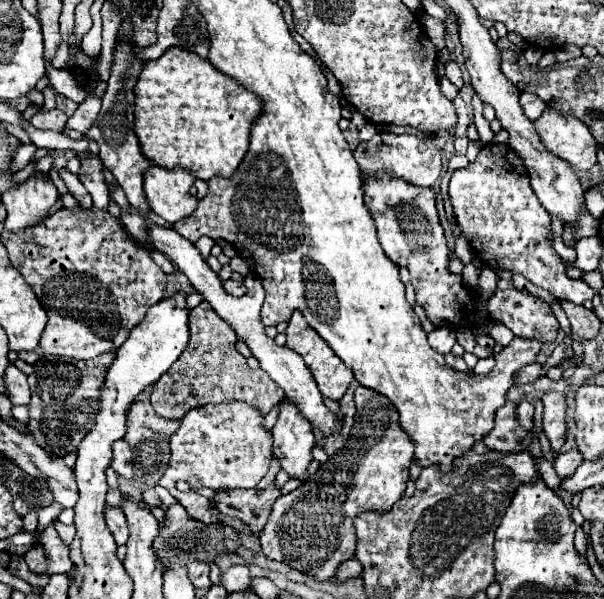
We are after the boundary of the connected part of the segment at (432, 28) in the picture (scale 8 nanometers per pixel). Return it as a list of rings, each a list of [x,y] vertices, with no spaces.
[[[425,16],[425,34],[429,36],[429,40],[433,40],[437,44],[437,50],[441,52],[445,48],[445,26],[441,20]]]

